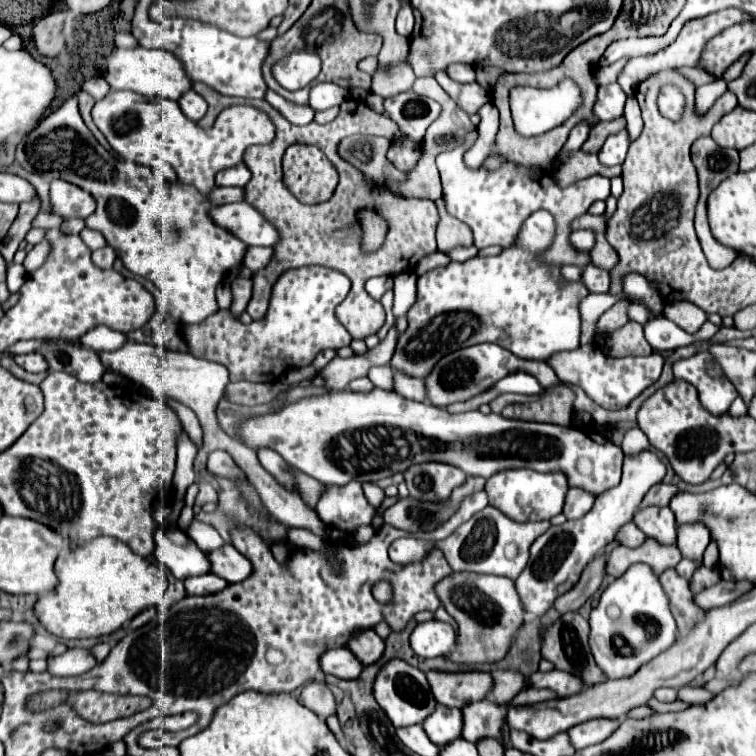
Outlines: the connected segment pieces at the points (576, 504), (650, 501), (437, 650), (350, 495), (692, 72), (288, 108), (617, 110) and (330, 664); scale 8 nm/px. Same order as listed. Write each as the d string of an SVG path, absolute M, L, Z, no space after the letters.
M571 488L571 490L567 492L567 500L565 500L563 514L567 516L567 520L581 518L581 516L585 516L585 514L593 508L595 498L597 498L597 496L591 494L591 492L587 492L587 490Z
M659 482L659 484L655 484L655 486L651 486L651 488L649 488L649 492L645 494L645 498L643 498L643 502L641 502L639 510L647 508L647 506L667 506L667 504L669 504L669 500L671 500L677 492L679 492L679 490L677 490L675 486Z
M429 620L415 626L409 642L413 652L421 658L445 656L455 646L455 630L445 622Z
M359 482L347 486L329 486L315 506L321 522L353 538L359 526L371 526L375 508L367 502Z
M681 67L678 68L685 77L687 77L696 87L702 86L709 82L717 80L716 76L712 76L701 69Z
M273 90L267 92L267 98L265 98L275 110L281 112L283 118L287 118L291 124L295 126L307 126L313 122L313 116L315 112L311 110L311 106L299 106L299 104L293 104L293 102L287 102L285 98L281 98L279 94L275 94Z
M597 100L595 104L595 114L601 116L601 120L617 120L623 112L623 106L621 102L625 100Z
M335 648L321 656L321 672L333 674L337 678L355 680L359 678L359 672L363 672L363 662L355 658L355 654L349 648Z

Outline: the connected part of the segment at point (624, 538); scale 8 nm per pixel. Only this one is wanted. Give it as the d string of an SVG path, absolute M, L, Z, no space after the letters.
M625 524L619 532L617 532L617 540L623 544L623 546L629 546L629 548L637 548L639 544L643 544L647 540L647 536L633 524Z

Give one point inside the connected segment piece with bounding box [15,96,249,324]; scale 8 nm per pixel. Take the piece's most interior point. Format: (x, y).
(163, 231)

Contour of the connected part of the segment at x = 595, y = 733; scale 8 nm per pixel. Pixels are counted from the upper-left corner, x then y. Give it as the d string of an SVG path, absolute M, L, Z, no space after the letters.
M597 718L597 720L587 720L587 722L581 722L581 724L573 726L573 728L569 728L567 734L569 734L571 746L575 750L581 750L581 748L599 744L605 738L609 738L619 728L619 724L621 724L619 720Z

